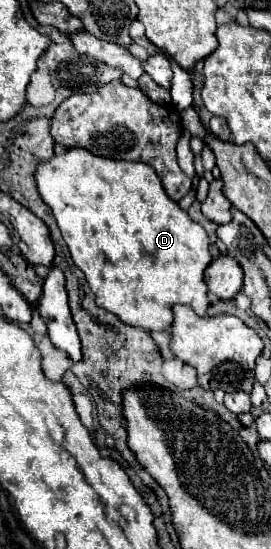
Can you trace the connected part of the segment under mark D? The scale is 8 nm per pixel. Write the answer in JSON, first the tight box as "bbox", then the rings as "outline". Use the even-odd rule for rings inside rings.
{"bbox":[36,148,212,332],"outline":[[[72,148],[64,154],[54,154],[48,162],[40,162],[36,168],[36,184],[42,200],[52,208],[72,260],[84,272],[100,308],[116,314],[126,324],[150,332],[164,330],[172,324],[174,304],[186,304],[194,308],[198,316],[206,314],[208,296],[204,268],[212,260],[208,252],[208,234],[200,224],[190,220],[188,212],[166,196],[152,166],[144,162],[116,162],[94,156],[84,148]]]}

